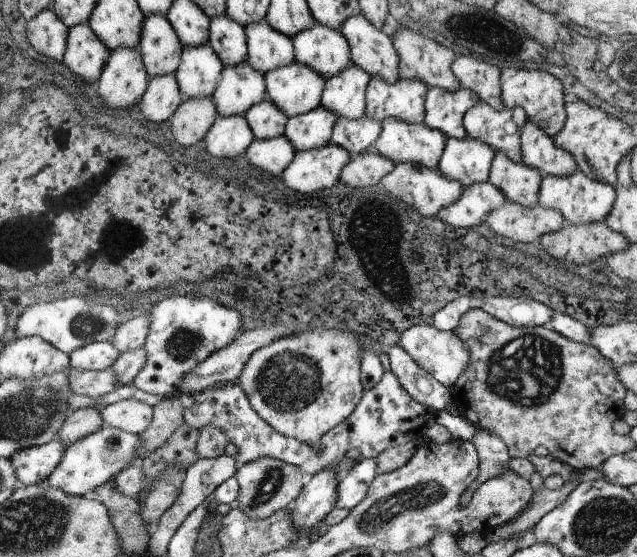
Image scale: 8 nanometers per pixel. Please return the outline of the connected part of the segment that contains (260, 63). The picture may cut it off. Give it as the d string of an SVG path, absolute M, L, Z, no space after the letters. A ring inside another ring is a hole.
M266 20L246 26L248 62L263 76L294 61L294 45L287 35L276 31Z

